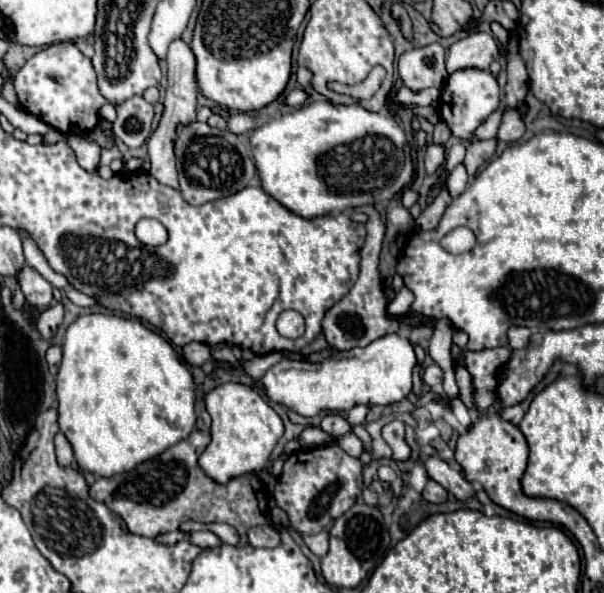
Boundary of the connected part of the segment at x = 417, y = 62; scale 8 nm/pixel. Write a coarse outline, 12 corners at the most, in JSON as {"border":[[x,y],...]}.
{"border":[[412,49],[398,61],[406,87],[446,85],[446,49]]}

